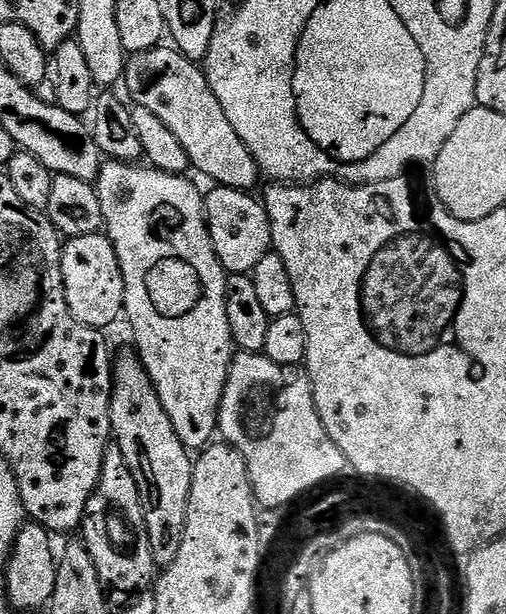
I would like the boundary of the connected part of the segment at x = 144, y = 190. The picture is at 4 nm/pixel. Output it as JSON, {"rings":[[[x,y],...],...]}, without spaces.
{"rings":[[[110,160],[98,172],[96,189],[100,196],[104,233],[114,246],[124,276],[124,292],[126,293],[124,318],[125,321],[130,321],[130,326],[134,329],[135,343],[133,342],[133,345],[137,349],[138,359],[144,364],[144,368],[160,396],[160,404],[164,404],[164,412],[168,412],[168,416],[172,420],[172,428],[176,428],[176,436],[180,436],[180,440],[186,445],[187,450],[198,452],[211,445],[212,439],[215,437],[218,428],[220,400],[224,396],[224,386],[228,380],[230,363],[235,357],[236,347],[230,335],[228,316],[226,315],[226,280],[228,275],[212,248],[212,236],[208,232],[208,224],[206,223],[206,200],[203,191],[198,191],[188,179],[189,177],[181,174],[160,172],[149,164]]]}

